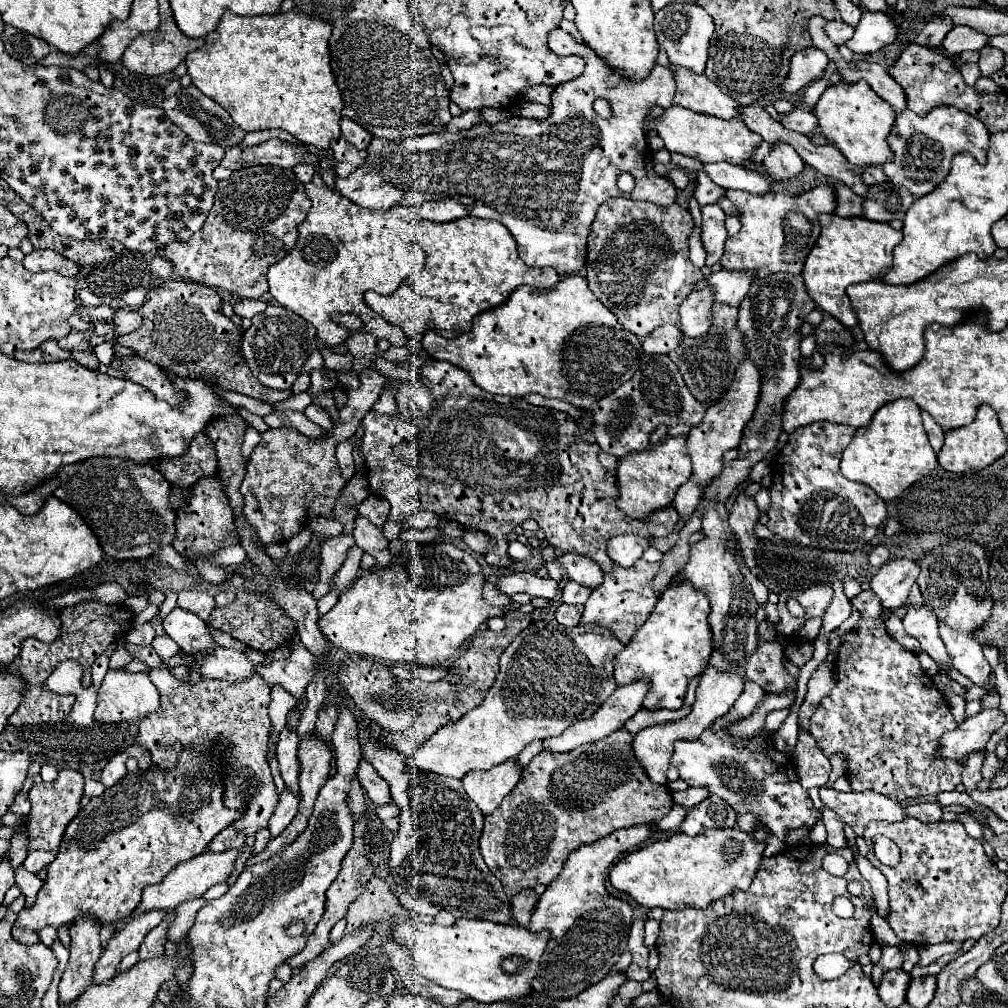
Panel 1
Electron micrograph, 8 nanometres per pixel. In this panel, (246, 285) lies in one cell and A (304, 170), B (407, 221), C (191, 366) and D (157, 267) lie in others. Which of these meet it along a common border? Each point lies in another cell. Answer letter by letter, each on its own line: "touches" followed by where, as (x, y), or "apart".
A: touches (297, 177)
B: touches (295, 240)
C: touches (201, 283)
D: touches (169, 261)

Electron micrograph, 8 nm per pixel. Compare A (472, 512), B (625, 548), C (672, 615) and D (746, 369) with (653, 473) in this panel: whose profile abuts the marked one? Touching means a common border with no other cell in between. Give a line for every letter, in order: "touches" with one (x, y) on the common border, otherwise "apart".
A: touches (629, 515)
B: apart
C: apart
D: touches (690, 457)

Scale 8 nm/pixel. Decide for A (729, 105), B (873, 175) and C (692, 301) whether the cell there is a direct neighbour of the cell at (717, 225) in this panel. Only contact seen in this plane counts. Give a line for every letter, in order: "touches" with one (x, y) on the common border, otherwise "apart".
A: apart
B: apart
C: apart

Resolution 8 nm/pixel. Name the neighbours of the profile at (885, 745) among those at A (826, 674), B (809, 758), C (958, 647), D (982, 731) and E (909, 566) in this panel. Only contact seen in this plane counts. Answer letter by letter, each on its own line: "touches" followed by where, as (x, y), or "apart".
A: touches (825, 696)
B: touches (817, 744)
C: apart
D: touches (938, 745)
E: touches (878, 598)

